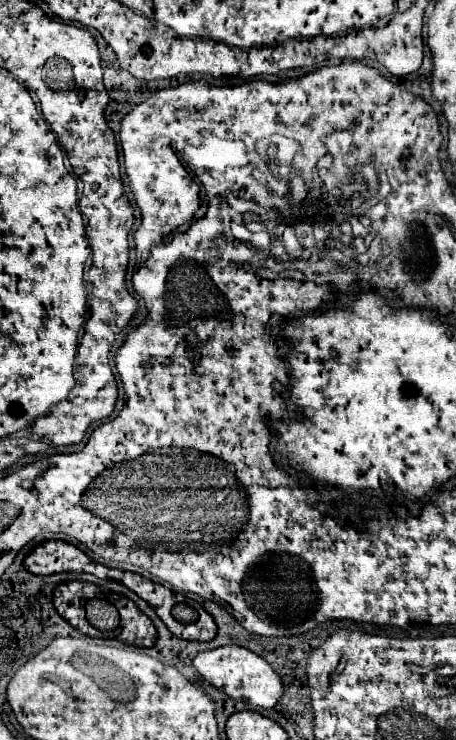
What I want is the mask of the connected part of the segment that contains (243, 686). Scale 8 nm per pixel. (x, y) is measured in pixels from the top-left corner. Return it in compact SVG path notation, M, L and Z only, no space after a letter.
M222 645L212 651L202 651L192 659L192 665L212 687L236 701L248 701L254 707L270 709L282 697L282 681L276 671L262 657L244 647Z

